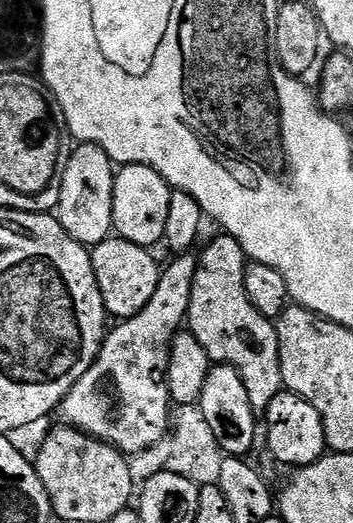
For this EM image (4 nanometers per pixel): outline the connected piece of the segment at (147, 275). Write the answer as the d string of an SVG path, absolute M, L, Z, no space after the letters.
M80 144L79 149L75 149L71 153L71 158L66 158L65 164L62 166L63 182L61 183L61 191L59 192L59 203L57 206L57 216L61 227L65 227L65 231L77 243L88 247L99 245L96 249L90 250L91 266L97 275L97 287L101 291L101 299L105 303L108 314L115 319L126 319L137 315L145 307L145 303L149 303L149 299L153 299L153 291L157 291L157 283L161 272L160 262L155 262L154 252L148 251L142 245L134 245L129 243L118 235L112 235L113 226L113 187L115 186L116 170L113 168L113 162L107 156L107 152L96 145Z

